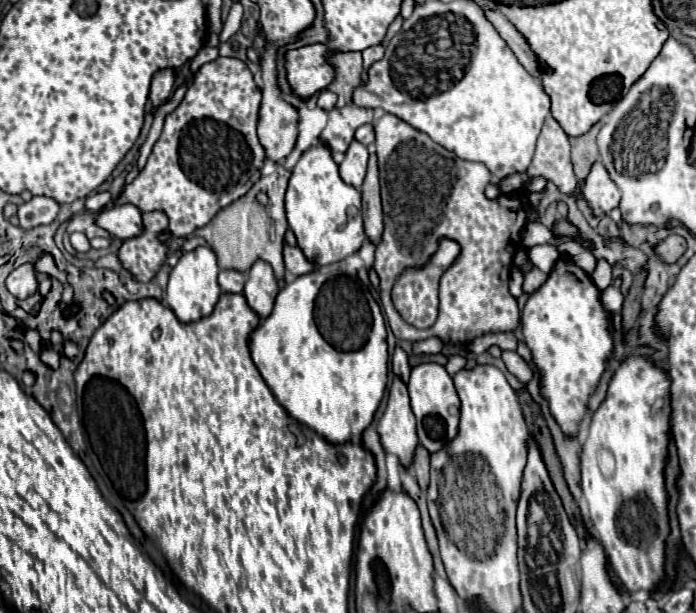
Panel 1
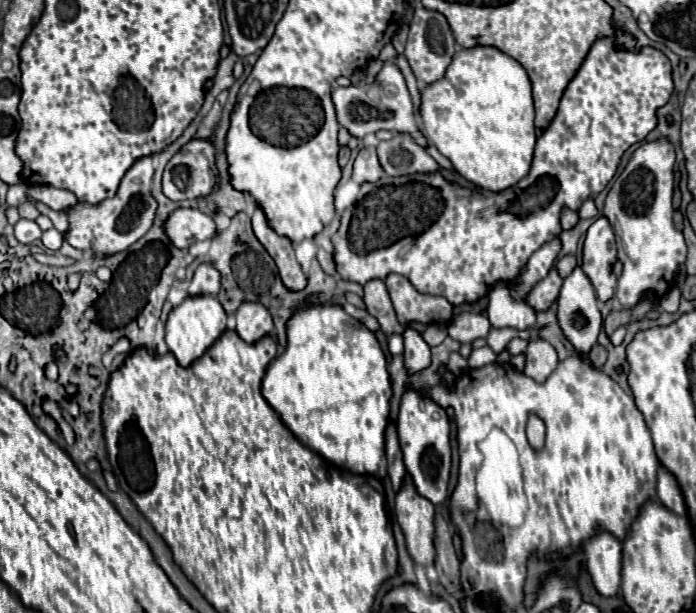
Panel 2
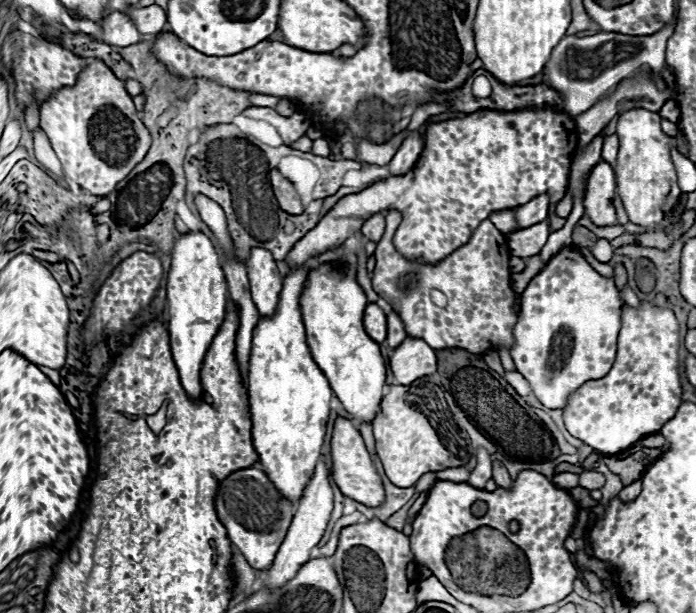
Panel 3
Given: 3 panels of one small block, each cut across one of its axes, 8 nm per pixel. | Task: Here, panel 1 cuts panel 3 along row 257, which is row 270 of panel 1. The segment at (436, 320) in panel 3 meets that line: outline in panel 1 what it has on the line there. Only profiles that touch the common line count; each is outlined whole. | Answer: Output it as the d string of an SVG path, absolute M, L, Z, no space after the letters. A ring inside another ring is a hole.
M384 114L374 130L384 206L384 234L376 246L374 270L380 276L382 308L394 336L408 342L436 336L444 344L466 344L488 332L516 330L520 314L508 292L510 264L522 242L520 234L528 216L524 206L528 202L536 206L542 194L528 196L520 192L518 196L488 200L484 188L492 176L484 164L460 160L428 134L392 114ZM444 236L460 242L462 252L440 280L438 320L434 326L420 330L402 320L390 300L390 290L398 274L404 268L424 264Z

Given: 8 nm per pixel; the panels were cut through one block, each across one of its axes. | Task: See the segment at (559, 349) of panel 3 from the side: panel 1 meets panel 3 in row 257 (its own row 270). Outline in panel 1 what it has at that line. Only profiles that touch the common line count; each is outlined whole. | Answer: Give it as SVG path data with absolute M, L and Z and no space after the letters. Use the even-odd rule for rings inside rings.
M562 256L554 270L550 272L544 286L540 286L534 294L530 294L524 310L522 310L522 332L524 342L532 350L534 362L542 372L542 396L550 402L550 412L560 424L560 428L568 436L576 436L580 422L586 418L586 400L590 392L596 388L604 368L606 358L612 354L612 330L610 318L600 302L600 292L592 284L590 276L578 268L568 256Z

